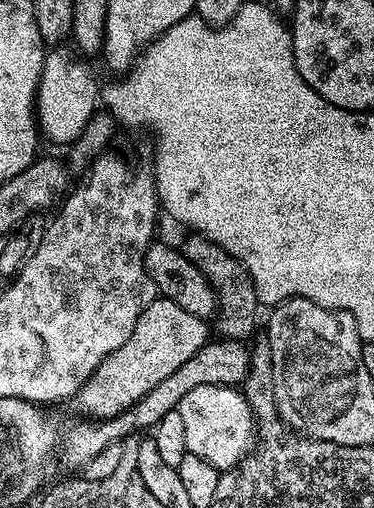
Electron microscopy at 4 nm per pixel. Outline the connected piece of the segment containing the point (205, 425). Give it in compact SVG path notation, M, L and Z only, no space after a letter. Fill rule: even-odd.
M232 386L192 388L192 392L180 400L178 411L184 423L186 452L200 456L200 460L208 460L219 472L234 469L254 449L254 417L241 389Z

